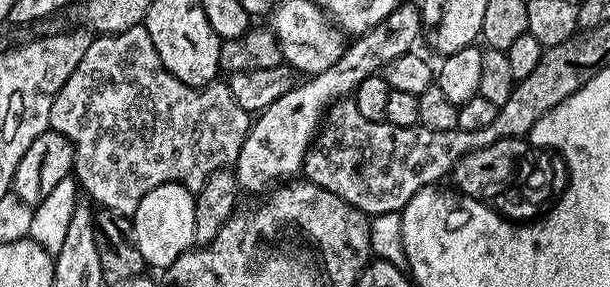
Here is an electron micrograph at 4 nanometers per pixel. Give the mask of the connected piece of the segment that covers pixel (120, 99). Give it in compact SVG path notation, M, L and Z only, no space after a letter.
M142 25L135 29L127 29L127 33L103 35L94 38L90 42L87 53L83 53L83 61L79 61L79 65L75 65L75 73L71 73L71 77L67 77L63 89L59 89L59 93L51 105L49 126L59 134L65 135L76 148L72 174L75 176L80 190L84 194L86 191L90 195L88 198L98 208L105 208L114 211L116 214L132 217L139 205L139 201L143 201L143 197L147 197L147 193L151 193L151 189L155 189L164 183L181 183L188 191L196 193L205 184L207 177L211 177L211 173L226 170L230 165L236 164L239 149L243 149L243 141L247 137L251 126L251 115L250 112L242 109L239 103L235 101L235 97L232 96L224 82L214 81L206 88L198 89L188 87L185 83L181 83L176 77L169 74L169 70L163 65L155 45L147 33L147 29Z

